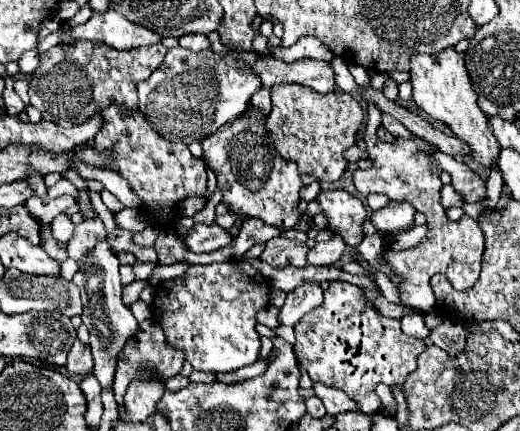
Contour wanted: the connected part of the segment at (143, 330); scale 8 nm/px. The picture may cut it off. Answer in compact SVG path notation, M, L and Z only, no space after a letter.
M146 319L142 323L138 323L138 331L128 339L122 355L118 357L118 369L116 369L116 379L114 379L114 395L116 395L116 401L118 405L124 401L124 393L126 393L126 387L130 385L130 381L136 377L136 371L140 365L146 365L150 367L154 373L162 375L164 379L176 375L180 369L182 369L182 363L184 363L184 351L176 349L176 347L170 347L162 327L158 327L158 321L156 319Z

